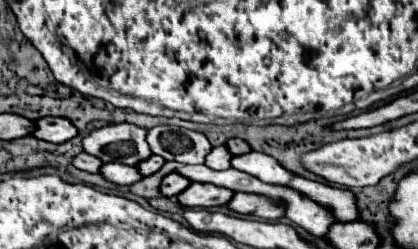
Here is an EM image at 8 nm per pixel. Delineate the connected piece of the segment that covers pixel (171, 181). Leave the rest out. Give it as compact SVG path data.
M173 172L173 174L167 174L167 176L161 180L159 190L161 190L161 194L163 194L163 196L171 198L171 196L177 196L179 192L183 192L189 184L191 184L189 180L185 180L183 176L179 176L179 174L175 174L175 172Z

